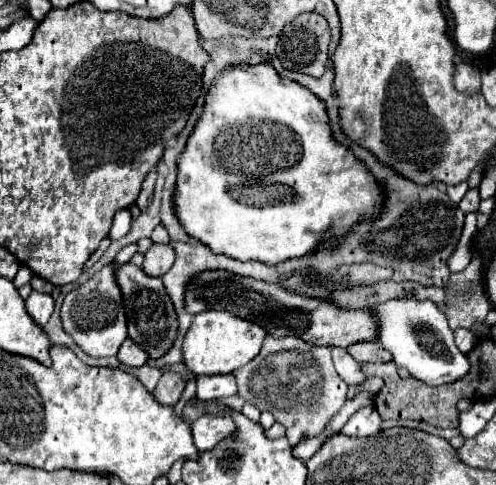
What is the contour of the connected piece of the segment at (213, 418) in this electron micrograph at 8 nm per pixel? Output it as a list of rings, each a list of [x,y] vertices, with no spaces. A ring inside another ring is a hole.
[[[204,413],[200,419],[192,423],[192,435],[194,435],[194,445],[198,451],[210,451],[220,443],[222,439],[234,435],[236,425],[232,417],[228,415],[210,415]]]

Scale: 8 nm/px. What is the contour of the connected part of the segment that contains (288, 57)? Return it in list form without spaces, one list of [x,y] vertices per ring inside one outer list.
[[[302,13],[284,27],[284,33],[280,35],[276,47],[276,57],[290,71],[320,77],[328,63],[328,43],[330,43],[330,27],[326,19],[320,13]]]

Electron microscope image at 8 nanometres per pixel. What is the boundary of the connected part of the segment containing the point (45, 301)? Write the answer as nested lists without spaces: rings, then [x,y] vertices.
[[[32,291],[30,297],[26,299],[26,309],[30,313],[30,317],[40,325],[44,327],[54,311],[54,299],[52,295],[46,295],[46,293],[38,293],[38,291]]]

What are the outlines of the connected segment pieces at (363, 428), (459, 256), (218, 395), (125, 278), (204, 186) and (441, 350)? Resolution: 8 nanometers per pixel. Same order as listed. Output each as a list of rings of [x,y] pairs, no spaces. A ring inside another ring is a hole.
[[[364,407],[358,413],[354,413],[348,423],[344,425],[342,433],[346,435],[358,435],[358,437],[368,437],[368,435],[376,435],[378,431],[382,431],[382,417],[374,407]]]
[[[468,213],[466,221],[464,221],[464,229],[462,229],[462,237],[460,237],[460,245],[456,245],[456,253],[452,253],[452,257],[448,259],[448,269],[454,271],[462,271],[466,269],[466,265],[472,259],[472,235],[476,231],[476,215],[478,213]]]
[[[232,373],[228,375],[210,375],[210,377],[196,377],[198,383],[198,397],[204,401],[210,399],[222,399],[236,395],[236,379]]]
[[[134,263],[118,265],[116,267],[116,279],[124,295],[124,305],[126,305],[126,315],[128,315],[128,335],[130,339],[142,347],[152,359],[158,359],[170,351],[170,347],[176,341],[178,333],[178,317],[174,311],[174,305],[164,291],[162,279],[146,275],[140,267]]]
[[[238,63],[216,75],[206,93],[204,109],[176,163],[174,209],[180,225],[214,253],[238,261],[256,259],[266,265],[278,265],[286,259],[302,257],[318,245],[338,241],[362,217],[370,219],[382,209],[378,185],[368,169],[348,147],[332,139],[324,103],[302,85],[280,77],[268,63]]]
[[[394,299],[370,307],[380,323],[378,345],[384,345],[398,367],[406,367],[412,377],[426,385],[446,385],[462,379],[470,371],[468,357],[456,347],[454,333],[448,327],[444,313],[432,301]]]

